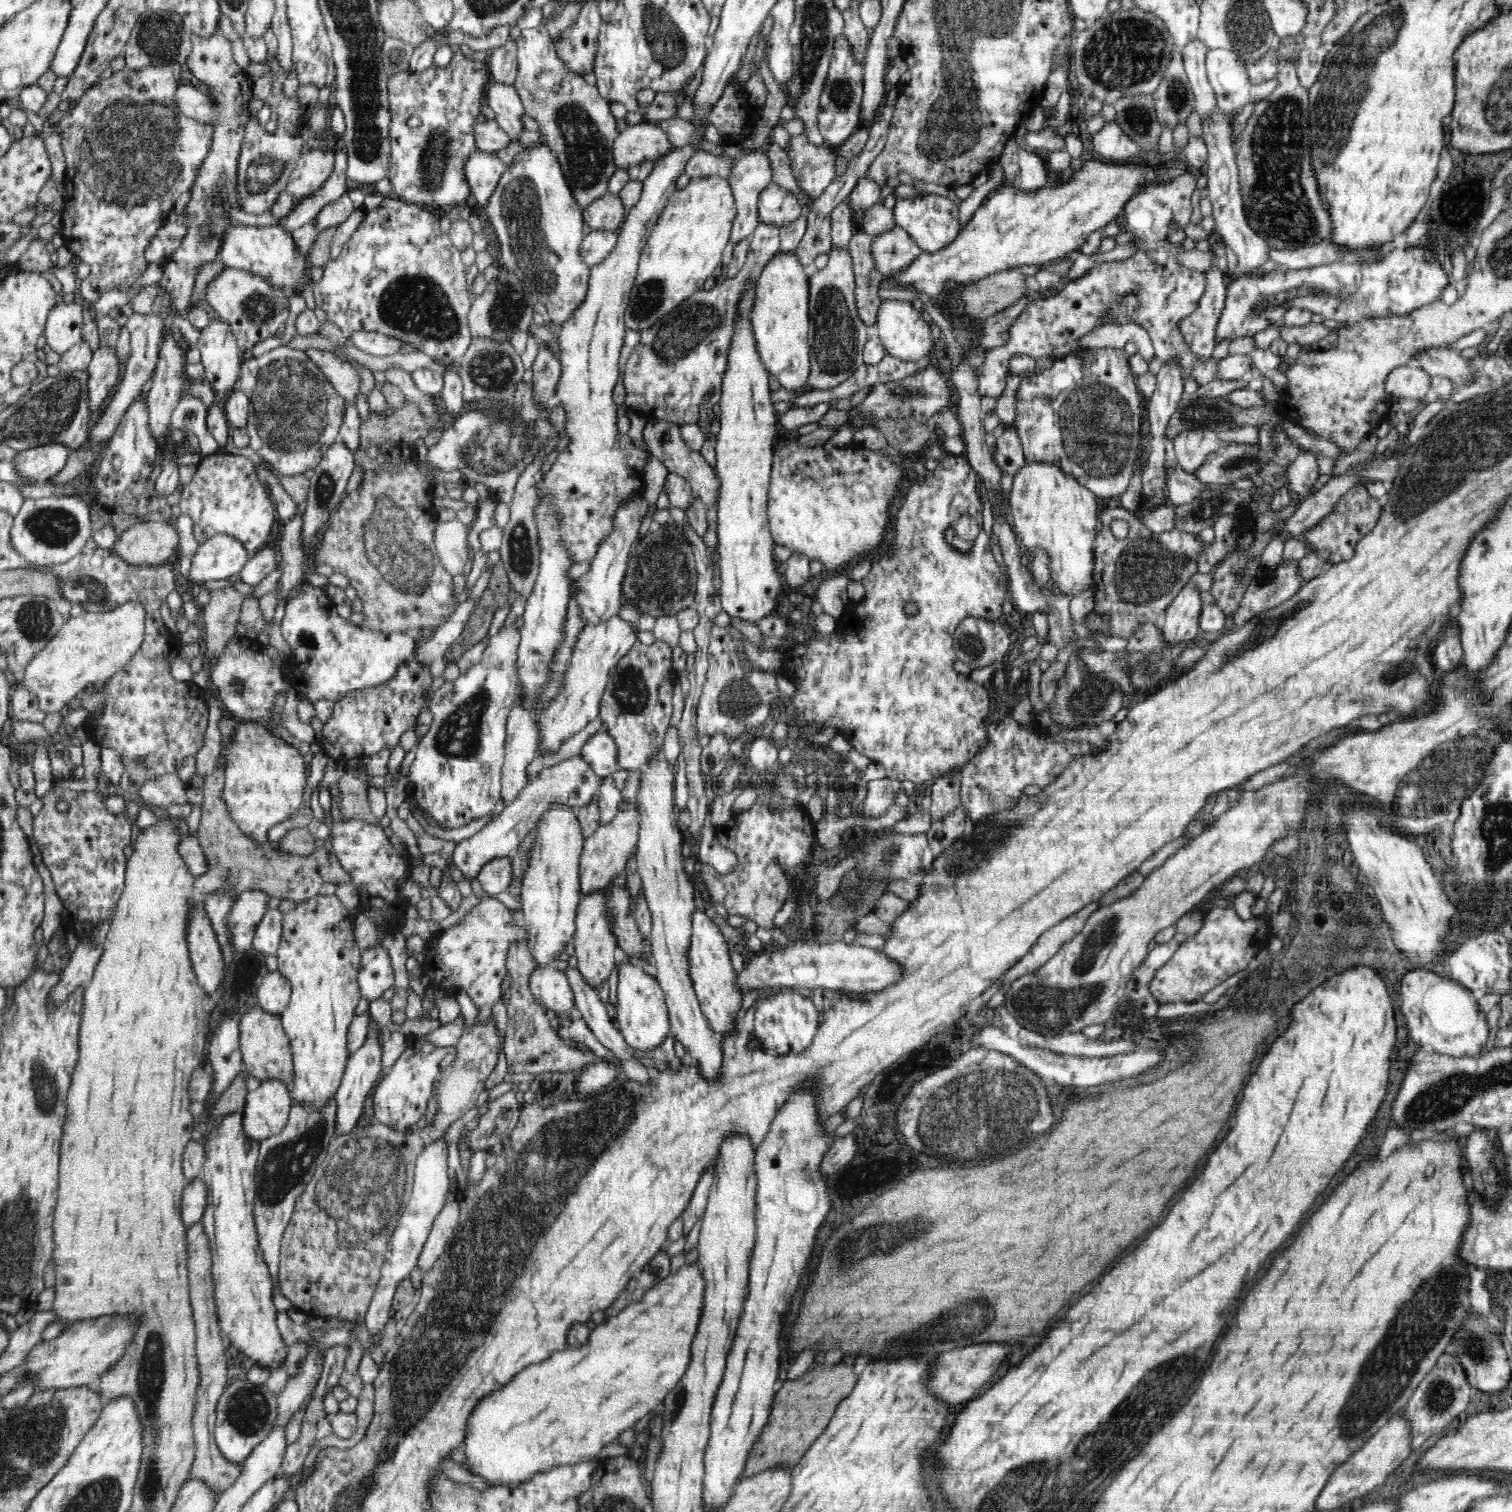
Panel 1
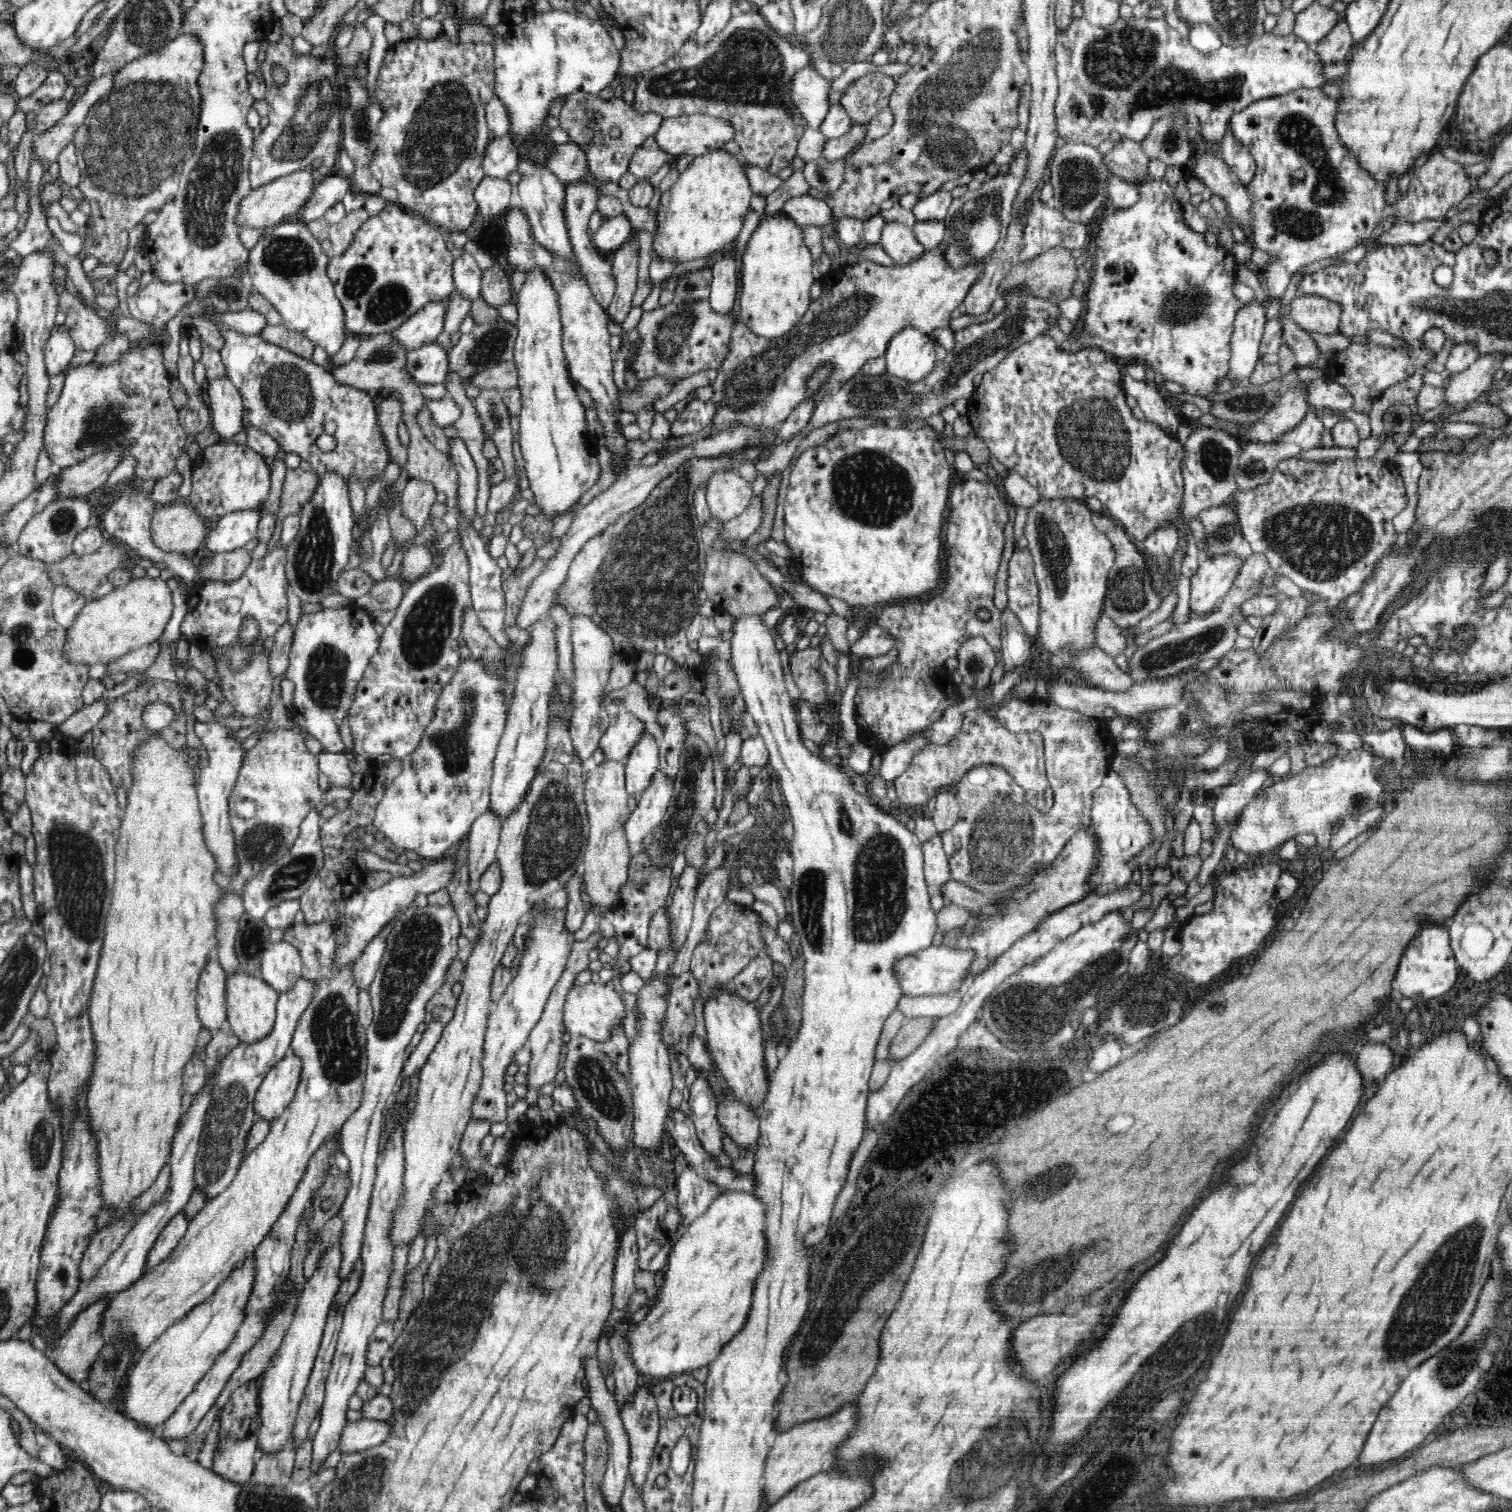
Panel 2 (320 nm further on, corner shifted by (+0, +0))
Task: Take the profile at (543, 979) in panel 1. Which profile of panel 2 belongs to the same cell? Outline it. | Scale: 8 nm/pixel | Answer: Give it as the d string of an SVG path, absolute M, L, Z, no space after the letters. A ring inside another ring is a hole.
M588 982L584 986L574 986L566 996L563 1009L563 1024L572 1036L586 1036L596 1042L606 1042L614 1028L623 1027L626 1006L620 994L609 983Z

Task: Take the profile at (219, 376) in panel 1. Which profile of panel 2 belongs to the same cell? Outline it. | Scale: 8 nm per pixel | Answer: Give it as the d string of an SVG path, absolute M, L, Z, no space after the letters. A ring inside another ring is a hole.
M228 376L214 378L204 385L204 397L212 410L213 430L232 438L244 430L244 403Z

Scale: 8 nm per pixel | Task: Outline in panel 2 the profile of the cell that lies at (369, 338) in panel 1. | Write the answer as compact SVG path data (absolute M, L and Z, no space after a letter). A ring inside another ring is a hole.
M448 300L428 302L392 331L392 337L396 337L407 351L436 341L444 326L446 306Z

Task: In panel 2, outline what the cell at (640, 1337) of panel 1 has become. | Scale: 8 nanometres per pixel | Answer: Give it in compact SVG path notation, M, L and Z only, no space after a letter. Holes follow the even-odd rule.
M725 1191L710 1203L704 1214L674 1238L664 1269L665 1281L661 1289L652 1293L658 1293L659 1299L644 1320L636 1322L628 1330L632 1361L640 1376L644 1376L652 1384L708 1366L723 1346L742 1330L752 1310L754 1282L762 1272L768 1254L766 1226L766 1209L760 1199L744 1191Z

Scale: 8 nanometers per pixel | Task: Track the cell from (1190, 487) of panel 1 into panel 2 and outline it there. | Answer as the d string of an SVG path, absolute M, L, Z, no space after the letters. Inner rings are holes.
M1358 457L1354 459L1334 459L1334 462L1330 462L1330 464L1321 464L1321 460L1286 458L1286 460L1278 462L1278 466L1276 466L1270 482L1266 482L1262 486L1256 486L1254 490L1238 491L1226 502L1226 504L1233 504L1232 509L1236 511L1236 515L1238 516L1242 535L1248 541L1248 544L1250 544L1251 550L1256 554L1265 554L1265 557L1269 560L1270 570L1273 570L1272 572L1279 574L1279 576L1290 578L1301 590L1316 594L1328 602L1344 601L1354 593L1359 592L1363 588L1364 582L1372 576L1378 560L1382 556L1390 554L1392 550L1396 550L1401 545L1403 537L1394 530L1393 518L1406 508L1407 503L1408 498L1399 471L1392 462L1384 463L1377 457L1372 459L1360 459Z

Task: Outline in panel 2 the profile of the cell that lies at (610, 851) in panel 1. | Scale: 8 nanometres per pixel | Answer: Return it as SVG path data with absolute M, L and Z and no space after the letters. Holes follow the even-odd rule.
M658 770L654 773L650 786L637 797L637 805L628 814L628 820L624 824L630 854L640 852L644 840L659 825L672 800L673 790L672 778Z

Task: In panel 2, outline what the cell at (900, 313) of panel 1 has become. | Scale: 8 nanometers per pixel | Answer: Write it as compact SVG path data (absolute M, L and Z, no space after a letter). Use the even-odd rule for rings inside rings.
M917 328L900 330L886 348L887 373L908 382L926 378L937 362L936 346L932 337Z

